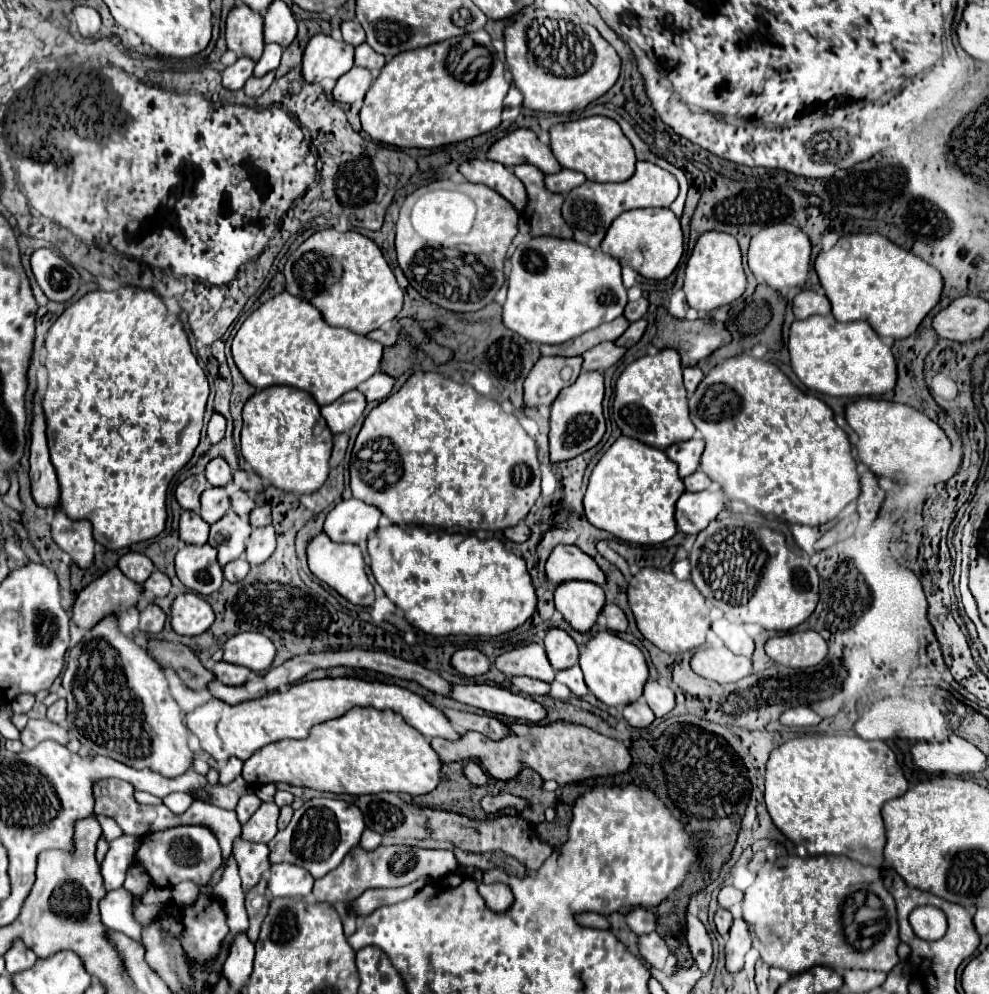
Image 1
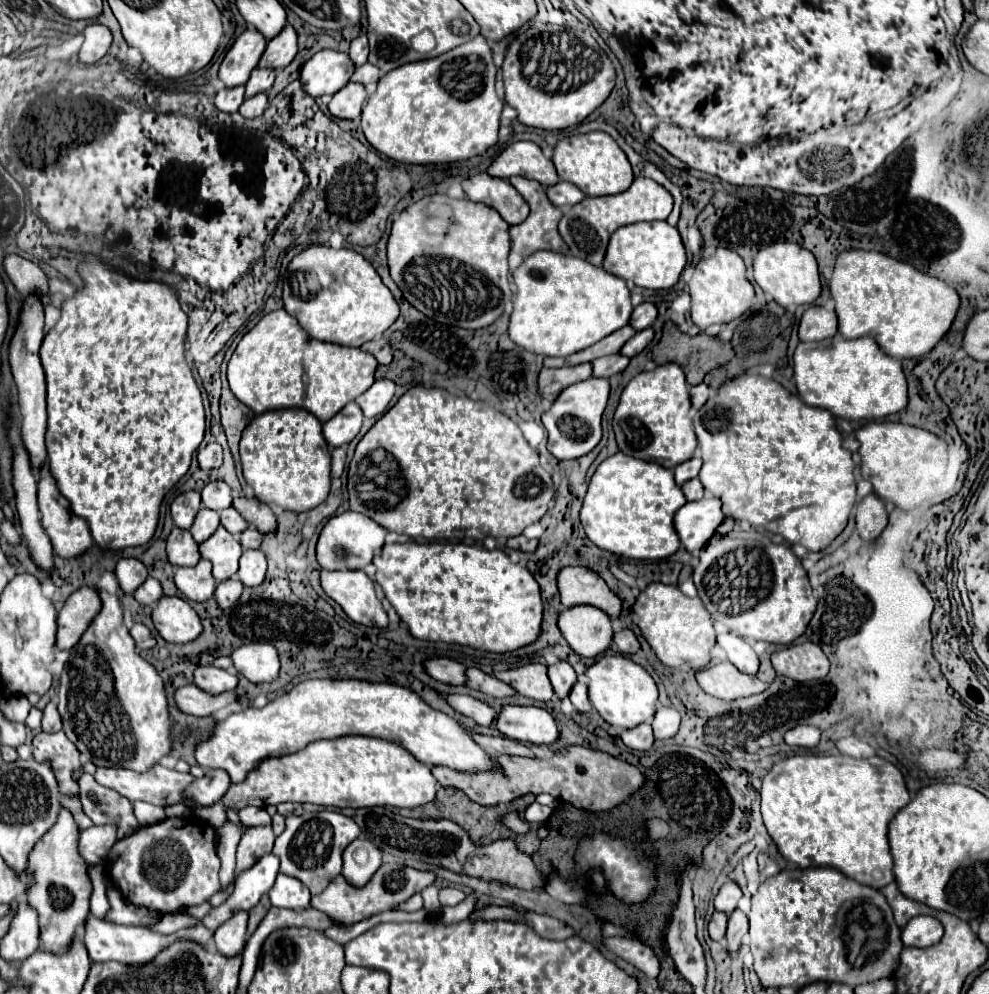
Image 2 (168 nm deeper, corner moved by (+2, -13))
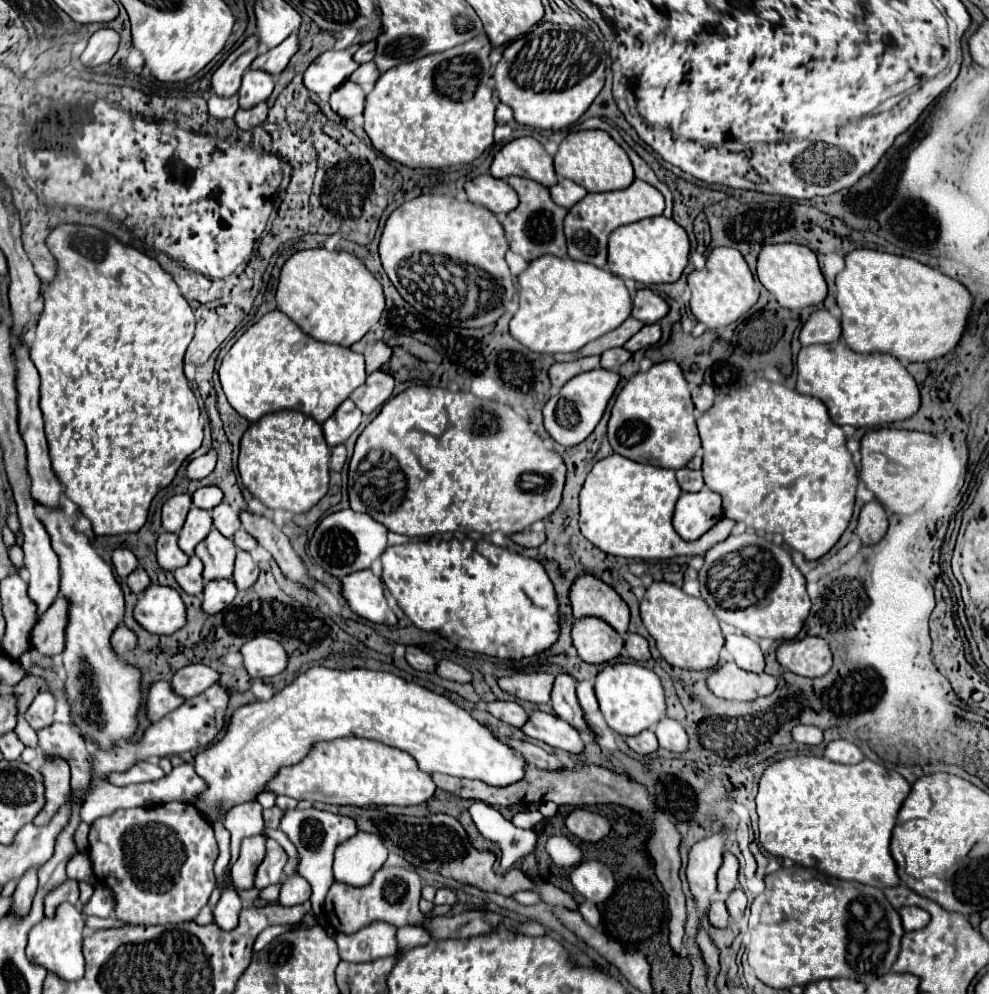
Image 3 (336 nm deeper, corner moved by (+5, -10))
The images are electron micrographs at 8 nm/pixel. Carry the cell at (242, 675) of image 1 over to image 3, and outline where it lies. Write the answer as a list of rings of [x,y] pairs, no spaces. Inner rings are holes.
[[[190,664],[174,674],[172,688],[176,690],[176,694],[180,694],[184,698],[194,698],[194,696],[202,694],[204,690],[208,690],[210,686],[218,684],[218,680],[220,680],[220,674],[216,670],[212,670],[210,666]]]

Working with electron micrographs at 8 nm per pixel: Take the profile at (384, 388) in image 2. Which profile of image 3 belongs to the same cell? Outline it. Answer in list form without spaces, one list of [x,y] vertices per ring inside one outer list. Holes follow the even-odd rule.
[[[378,370],[372,372],[366,378],[366,382],[350,394],[350,398],[364,414],[370,414],[392,396],[392,390],[394,390],[394,378]]]

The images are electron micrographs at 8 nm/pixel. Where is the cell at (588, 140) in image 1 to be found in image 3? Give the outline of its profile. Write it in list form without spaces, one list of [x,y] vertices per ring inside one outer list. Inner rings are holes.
[[[602,130],[570,132],[562,140],[562,144],[554,156],[554,168],[560,178],[568,178],[568,180],[584,186],[588,192],[622,190],[634,182],[634,172],[632,172],[628,154],[610,138],[610,134],[606,134]]]

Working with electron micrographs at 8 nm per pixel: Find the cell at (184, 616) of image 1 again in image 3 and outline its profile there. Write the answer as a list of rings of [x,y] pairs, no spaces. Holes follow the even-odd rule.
[[[152,584],[138,600],[134,618],[152,634],[170,636],[186,624],[186,606],[174,588]]]

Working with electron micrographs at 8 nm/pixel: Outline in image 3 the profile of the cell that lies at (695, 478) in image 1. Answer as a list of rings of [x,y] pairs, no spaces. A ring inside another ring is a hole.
[[[756,378],[752,384],[718,398],[696,422],[704,448],[702,472],[680,468],[676,470],[676,478],[684,492],[700,492],[706,482],[710,490],[722,496],[724,516],[736,520],[728,538],[744,540],[742,546],[756,544],[756,536],[762,536],[782,548],[787,548],[784,546],[786,542],[790,548],[800,550],[806,560],[818,560],[838,542],[852,518],[858,472],[852,462],[852,454],[846,448],[846,436],[842,428],[832,422],[822,400],[798,394],[784,384]]]

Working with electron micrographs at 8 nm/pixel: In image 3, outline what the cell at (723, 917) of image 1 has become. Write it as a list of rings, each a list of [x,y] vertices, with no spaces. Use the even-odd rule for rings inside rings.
[[[716,900],[710,904],[710,912],[708,912],[708,922],[714,926],[714,928],[726,928],[728,926],[728,910],[726,910],[726,904]]]

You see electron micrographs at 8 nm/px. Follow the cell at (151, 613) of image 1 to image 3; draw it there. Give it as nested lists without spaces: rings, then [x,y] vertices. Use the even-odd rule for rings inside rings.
[[[124,624],[120,628],[116,628],[116,632],[112,634],[112,646],[120,658],[124,658],[128,652],[132,652],[136,648],[136,642],[138,642],[136,634]]]

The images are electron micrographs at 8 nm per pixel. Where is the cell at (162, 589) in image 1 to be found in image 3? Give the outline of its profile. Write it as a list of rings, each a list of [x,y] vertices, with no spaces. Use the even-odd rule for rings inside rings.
[[[136,568],[136,572],[132,572],[130,576],[128,576],[128,586],[130,586],[130,590],[136,594],[136,596],[142,596],[142,592],[150,586],[152,582],[150,582],[150,578],[148,578],[148,574],[144,572],[144,568]]]

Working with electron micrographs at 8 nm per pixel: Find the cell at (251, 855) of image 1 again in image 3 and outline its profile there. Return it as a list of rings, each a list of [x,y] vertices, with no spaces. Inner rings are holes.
[[[268,838],[268,842],[266,842],[266,856],[264,856],[262,864],[256,870],[254,888],[262,890],[262,888],[266,888],[270,884],[278,884],[280,878],[282,878],[282,870],[284,870],[286,858],[288,858],[286,852],[274,840]]]

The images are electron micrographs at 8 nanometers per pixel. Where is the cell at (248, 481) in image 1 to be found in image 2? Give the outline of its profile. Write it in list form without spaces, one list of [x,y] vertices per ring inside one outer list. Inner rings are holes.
[[[235,497],[235,499],[233,499],[233,507],[241,513],[241,517],[243,517],[247,523],[253,523],[259,533],[263,533],[263,535],[275,533],[277,517],[275,517],[275,513],[269,509],[269,505],[263,505],[263,503],[257,501],[257,499]]]

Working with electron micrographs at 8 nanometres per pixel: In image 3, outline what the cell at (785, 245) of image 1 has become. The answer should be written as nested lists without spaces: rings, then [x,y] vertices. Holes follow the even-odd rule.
[[[772,244],[764,246],[758,256],[756,264],[758,280],[766,290],[772,292],[772,296],[778,300],[780,306],[796,310],[820,304],[826,298],[826,282],[820,272],[816,254],[800,244]]]

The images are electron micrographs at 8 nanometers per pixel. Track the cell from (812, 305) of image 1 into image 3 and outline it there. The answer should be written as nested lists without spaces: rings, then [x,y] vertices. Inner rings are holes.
[[[814,310],[800,330],[802,346],[828,344],[840,338],[840,320],[836,320],[828,310]]]

